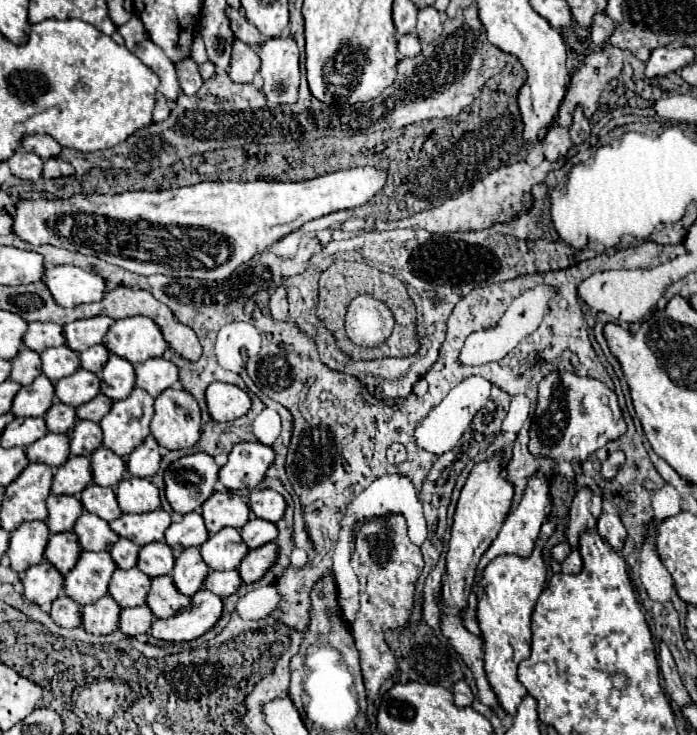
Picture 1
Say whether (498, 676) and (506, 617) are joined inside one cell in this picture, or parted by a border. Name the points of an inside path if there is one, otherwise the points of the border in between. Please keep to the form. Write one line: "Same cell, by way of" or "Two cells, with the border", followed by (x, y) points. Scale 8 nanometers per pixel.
Same cell, by way of (502, 628)

